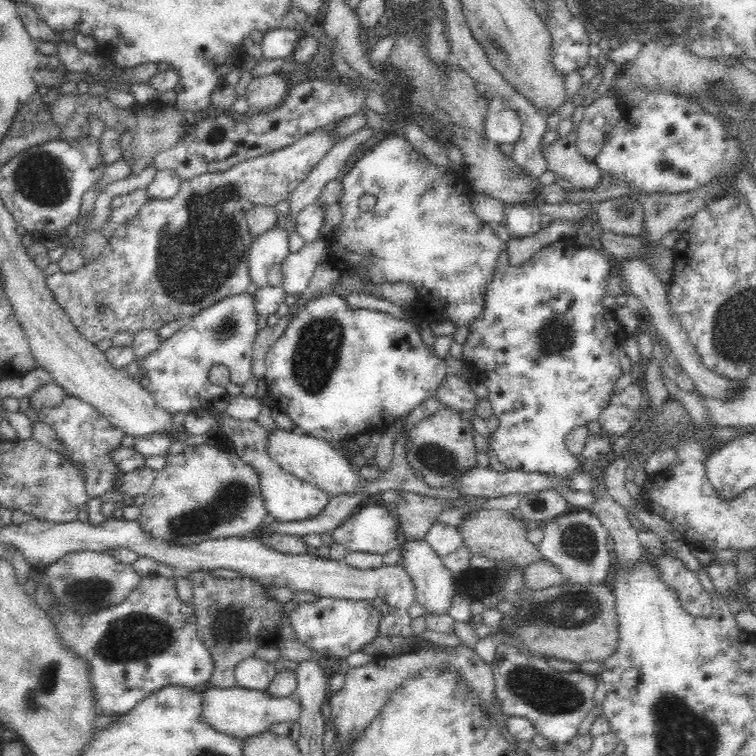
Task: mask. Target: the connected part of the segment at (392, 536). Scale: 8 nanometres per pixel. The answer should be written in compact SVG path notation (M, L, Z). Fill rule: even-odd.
M365 505L352 513L341 525L330 531L334 541L350 552L386 554L400 546L396 516L386 505Z

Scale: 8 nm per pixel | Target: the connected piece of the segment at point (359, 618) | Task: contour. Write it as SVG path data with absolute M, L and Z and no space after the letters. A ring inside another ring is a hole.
M318 597L316 602L298 602L294 605L289 618L297 635L296 640L318 651L330 662L359 652L362 646L379 636L380 612L368 599Z

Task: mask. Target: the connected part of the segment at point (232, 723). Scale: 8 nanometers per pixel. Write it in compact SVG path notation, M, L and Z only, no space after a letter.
M209 686L203 696L202 718L224 735L250 741L254 736L271 732L274 725L294 722L298 726L301 704L295 696L276 698L266 691L244 687L216 688Z

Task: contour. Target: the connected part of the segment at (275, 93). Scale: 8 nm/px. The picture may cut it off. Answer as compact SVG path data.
M271 74L254 77L246 89L245 100L252 112L275 109L286 95L285 74Z

